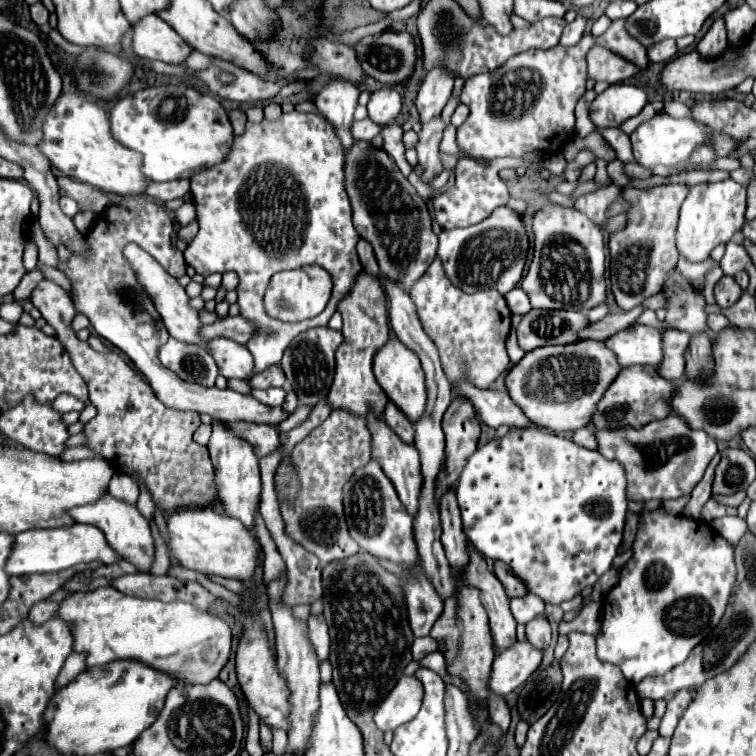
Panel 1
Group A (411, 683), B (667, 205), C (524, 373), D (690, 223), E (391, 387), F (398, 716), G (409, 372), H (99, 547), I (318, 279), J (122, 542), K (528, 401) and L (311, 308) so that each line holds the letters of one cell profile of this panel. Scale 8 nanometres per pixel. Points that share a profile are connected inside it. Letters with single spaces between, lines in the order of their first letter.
A F
B
C K
D
E G
H
I L
J

